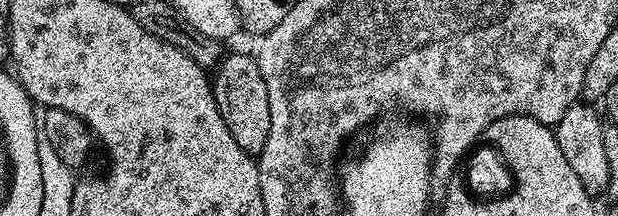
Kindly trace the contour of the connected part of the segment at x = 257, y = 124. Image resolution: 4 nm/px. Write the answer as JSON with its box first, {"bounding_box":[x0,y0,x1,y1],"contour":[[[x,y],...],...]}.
{"bounding_box":[211,53,271,155],"contour":[[[233,53],[222,56],[211,73],[211,84],[215,103],[219,107],[219,115],[223,115],[223,123],[227,123],[227,131],[231,131],[231,139],[243,147],[250,155],[260,155],[263,143],[267,143],[267,131],[271,131],[271,107],[267,103],[267,83],[263,83],[263,75],[257,66],[256,56],[245,53]]]}

